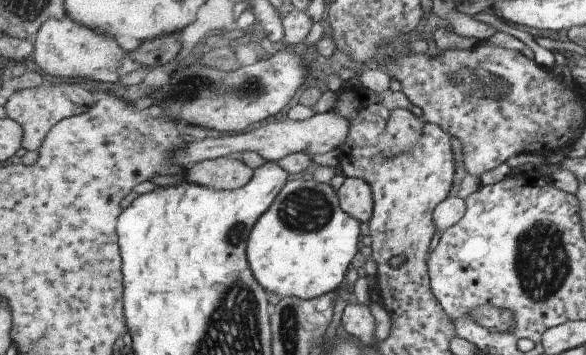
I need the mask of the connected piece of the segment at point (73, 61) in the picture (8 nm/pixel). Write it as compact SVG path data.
M72 17L47 20L33 40L35 49L32 60L47 74L72 80L86 78L108 85L115 84L120 79L126 52L123 46L116 39L98 34L94 29L81 25Z

